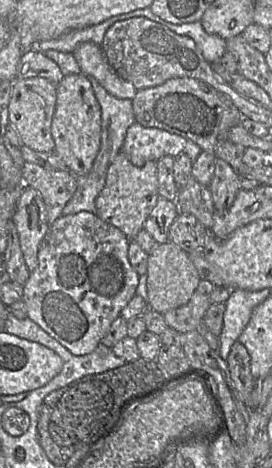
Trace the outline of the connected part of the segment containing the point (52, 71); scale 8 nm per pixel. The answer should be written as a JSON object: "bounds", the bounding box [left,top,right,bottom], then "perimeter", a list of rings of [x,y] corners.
{"bounds":[16,48,63,85],"perimeter":[[[35,48],[26,49],[20,57],[16,69],[16,79],[42,77],[58,85],[63,74],[59,66],[45,53]]]}

